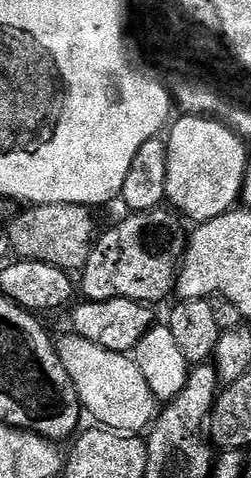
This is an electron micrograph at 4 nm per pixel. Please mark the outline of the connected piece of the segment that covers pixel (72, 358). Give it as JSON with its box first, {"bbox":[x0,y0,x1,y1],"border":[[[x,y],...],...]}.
{"bbox":[56,335,159,435],"border":[[[68,335],[56,342],[57,354],[61,356],[63,367],[67,367],[67,375],[71,375],[71,383],[75,383],[75,391],[81,400],[82,410],[94,417],[98,426],[113,429],[116,433],[141,435],[152,426],[158,412],[159,402],[154,397],[151,387],[147,387],[147,379],[143,379],[143,371],[139,371],[136,360],[130,354],[107,351],[107,347],[99,347],[87,339],[76,335]]]}

